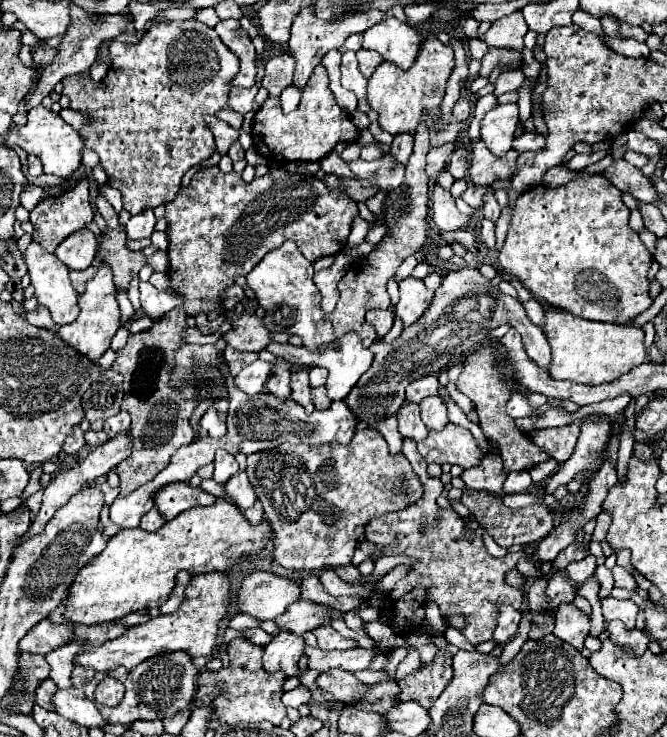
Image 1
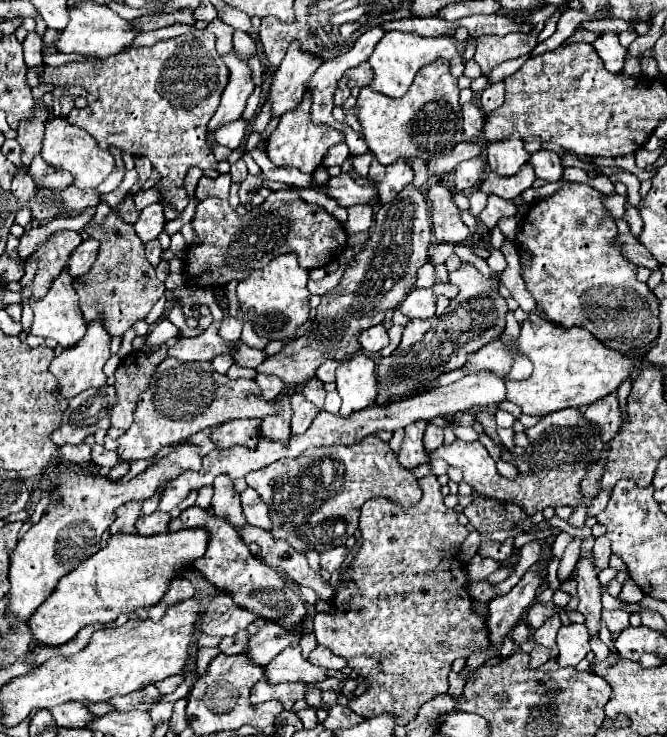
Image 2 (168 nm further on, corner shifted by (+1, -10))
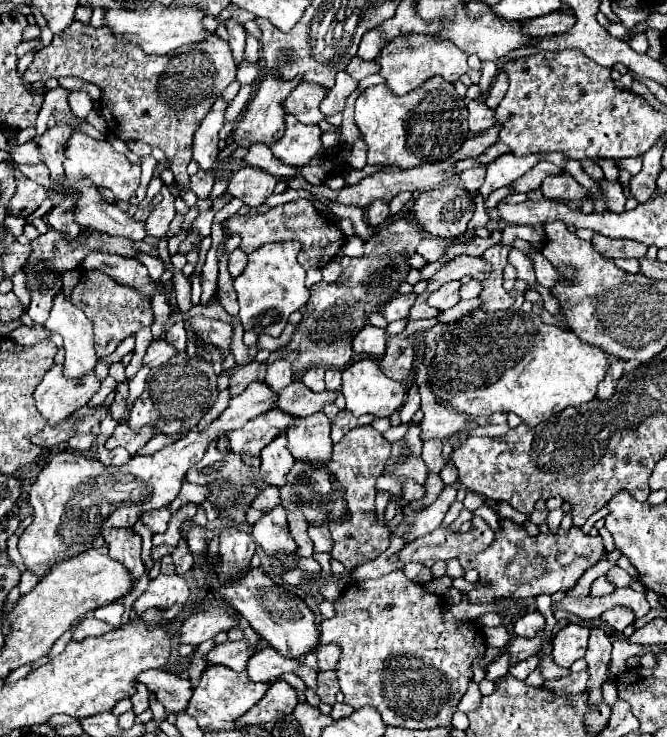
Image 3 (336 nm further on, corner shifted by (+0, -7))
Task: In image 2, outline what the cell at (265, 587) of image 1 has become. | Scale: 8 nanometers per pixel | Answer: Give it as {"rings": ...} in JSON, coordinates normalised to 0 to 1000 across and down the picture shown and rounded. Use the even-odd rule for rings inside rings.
{"rings":[[[324,806],[300,839],[300,858],[336,866],[369,855],[378,844],[384,844],[381,833],[357,825],[342,806]]]}

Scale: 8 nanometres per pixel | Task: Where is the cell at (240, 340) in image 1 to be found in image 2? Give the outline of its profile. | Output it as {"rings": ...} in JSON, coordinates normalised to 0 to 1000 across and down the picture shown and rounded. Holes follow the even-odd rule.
{"rings":[[[321,437],[315,445],[294,456],[294,459],[270,459],[264,467],[252,469],[252,486],[264,486],[270,491],[291,491],[291,488],[318,488],[324,480],[345,480],[348,467],[336,461],[321,448]]]}

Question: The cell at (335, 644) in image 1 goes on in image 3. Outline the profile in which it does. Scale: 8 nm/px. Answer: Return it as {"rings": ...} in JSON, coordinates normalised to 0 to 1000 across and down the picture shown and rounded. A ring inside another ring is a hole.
{"rings":[[[478,875],[475,878],[475,902],[481,910],[490,910],[490,908],[502,908],[505,897],[508,897],[508,886],[511,881],[505,875]]]}

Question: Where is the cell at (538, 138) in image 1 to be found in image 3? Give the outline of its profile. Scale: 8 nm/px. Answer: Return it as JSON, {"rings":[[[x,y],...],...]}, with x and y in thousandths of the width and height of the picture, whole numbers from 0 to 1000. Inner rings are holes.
{"rings":[[[841,232],[838,237],[823,237],[814,246],[811,259],[820,270],[838,270],[838,267],[871,270],[871,267],[880,267],[880,259],[850,232]]]}

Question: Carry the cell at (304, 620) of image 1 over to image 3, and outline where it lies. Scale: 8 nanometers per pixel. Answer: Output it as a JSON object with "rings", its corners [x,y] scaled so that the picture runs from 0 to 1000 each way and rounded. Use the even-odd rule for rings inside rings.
{"rings":[[[394,864],[385,867],[382,875],[370,875],[367,867],[355,870],[355,872],[346,872],[346,870],[337,870],[334,875],[325,875],[322,881],[316,881],[310,886],[310,900],[313,902],[337,902],[355,913],[367,910],[370,908],[370,894],[376,894],[376,889],[394,878],[400,878],[403,872],[394,870]]]}

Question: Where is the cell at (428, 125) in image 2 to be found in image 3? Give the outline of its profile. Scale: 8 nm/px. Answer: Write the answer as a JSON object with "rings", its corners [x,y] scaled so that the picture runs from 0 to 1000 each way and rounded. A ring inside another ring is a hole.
{"rings":[[[652,102],[634,118],[595,132],[577,115],[547,121],[532,140],[532,167],[550,194],[553,224],[595,224],[601,229],[673,216],[700,189],[700,148],[682,129],[679,113]]]}

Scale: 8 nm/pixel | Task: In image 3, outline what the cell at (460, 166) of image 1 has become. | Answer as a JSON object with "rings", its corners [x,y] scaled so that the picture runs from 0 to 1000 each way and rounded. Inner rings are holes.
{"rings":[[[706,227],[706,229],[694,232],[694,235],[688,237],[688,243],[694,246],[697,256],[700,256],[706,265],[712,265],[712,262],[718,259],[718,254],[724,251],[724,243],[727,243],[727,229],[724,229],[724,227]]]}

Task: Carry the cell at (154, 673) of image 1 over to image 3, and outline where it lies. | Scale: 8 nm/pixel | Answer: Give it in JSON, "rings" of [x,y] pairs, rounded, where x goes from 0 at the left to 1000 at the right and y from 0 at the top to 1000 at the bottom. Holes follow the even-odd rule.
{"rings":[[[214,927],[205,929],[205,940],[202,946],[196,946],[196,954],[199,954],[199,965],[208,970],[220,962],[220,954],[223,954],[223,943],[226,938],[220,938],[220,932],[214,932]]]}

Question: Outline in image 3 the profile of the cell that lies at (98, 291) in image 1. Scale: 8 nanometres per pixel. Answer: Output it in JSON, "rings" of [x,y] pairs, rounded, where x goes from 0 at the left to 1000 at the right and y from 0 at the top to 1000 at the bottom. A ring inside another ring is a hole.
{"rings":[[[79,495],[58,525],[52,528],[52,550],[58,560],[76,574],[88,574],[109,558],[124,552],[151,525],[142,503],[124,509],[124,514],[100,514],[91,495]]]}

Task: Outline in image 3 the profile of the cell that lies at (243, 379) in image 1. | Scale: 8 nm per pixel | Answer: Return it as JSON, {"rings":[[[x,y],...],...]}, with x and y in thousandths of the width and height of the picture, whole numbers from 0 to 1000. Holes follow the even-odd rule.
{"rings":[[[430,482],[427,487],[418,487],[418,490],[412,490],[409,495],[403,495],[397,520],[400,520],[409,531],[421,531],[424,525],[430,525],[430,522],[439,517],[436,490],[439,490],[439,482]]]}

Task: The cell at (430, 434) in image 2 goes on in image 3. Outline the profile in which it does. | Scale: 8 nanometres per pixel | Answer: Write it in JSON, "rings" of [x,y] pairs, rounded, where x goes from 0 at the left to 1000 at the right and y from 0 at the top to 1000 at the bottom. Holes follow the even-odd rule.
{"rings":[[[643,596],[634,601],[631,620],[634,620],[637,631],[643,634],[643,639],[649,639],[649,642],[658,642],[667,631],[667,623],[661,620],[661,609],[664,609],[661,596]]]}

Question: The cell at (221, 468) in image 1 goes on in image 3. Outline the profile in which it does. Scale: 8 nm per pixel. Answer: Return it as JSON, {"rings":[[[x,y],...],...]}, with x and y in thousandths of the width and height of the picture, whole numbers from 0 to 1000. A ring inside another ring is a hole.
{"rings":[[[337,715],[328,723],[328,758],[331,758],[331,780],[346,786],[346,780],[364,777],[385,739],[370,720],[358,720],[352,715]]]}

